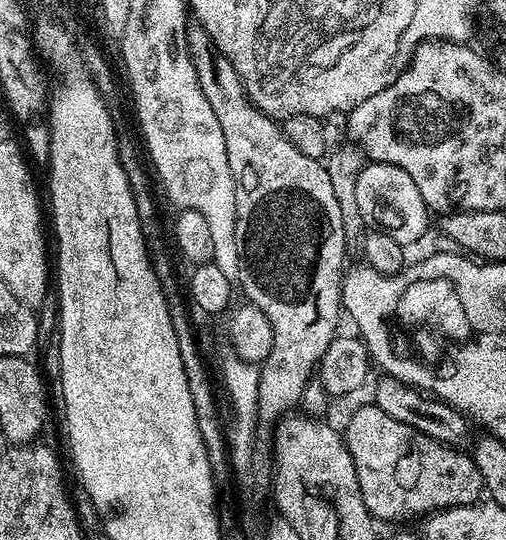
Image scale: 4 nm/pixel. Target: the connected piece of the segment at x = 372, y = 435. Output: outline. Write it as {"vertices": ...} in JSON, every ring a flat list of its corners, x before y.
{"vertices":[[370,403,352,415,347,433,345,429,347,450,355,460,360,495,372,517,379,521,407,523,410,517,423,519,441,509,476,504,485,486,474,456,470,452,458,453,418,433,405,422]]}

